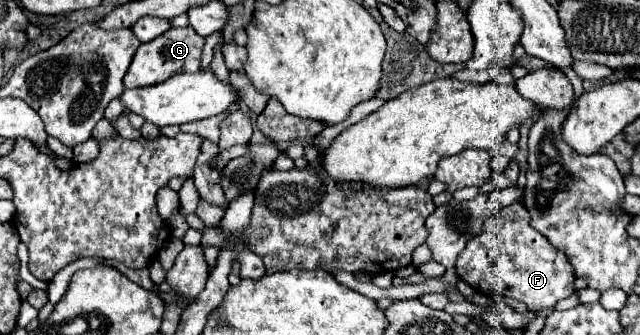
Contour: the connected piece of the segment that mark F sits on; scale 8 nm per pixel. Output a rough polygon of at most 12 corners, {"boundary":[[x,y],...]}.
{"boundary":[[520,203],[466,243],[456,275],[532,311],[574,293],[574,269]]}

